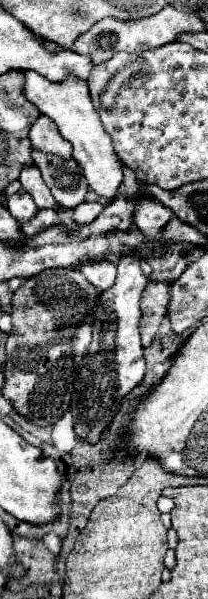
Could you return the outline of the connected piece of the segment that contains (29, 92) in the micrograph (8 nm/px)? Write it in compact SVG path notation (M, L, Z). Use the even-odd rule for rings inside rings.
M24 72L26 76L26 98L48 118L54 120L54 124L58 126L58 132L62 134L64 140L68 140L74 146L74 154L72 158L82 166L84 176L88 180L88 186L102 198L106 200L114 200L118 194L118 188L124 180L124 162L118 158L118 154L112 148L112 138L110 134L104 130L98 112L92 106L90 100L90 92L86 82L76 82L72 78L68 78L68 82L58 82L52 84L48 82L44 76L36 74L36 72Z

